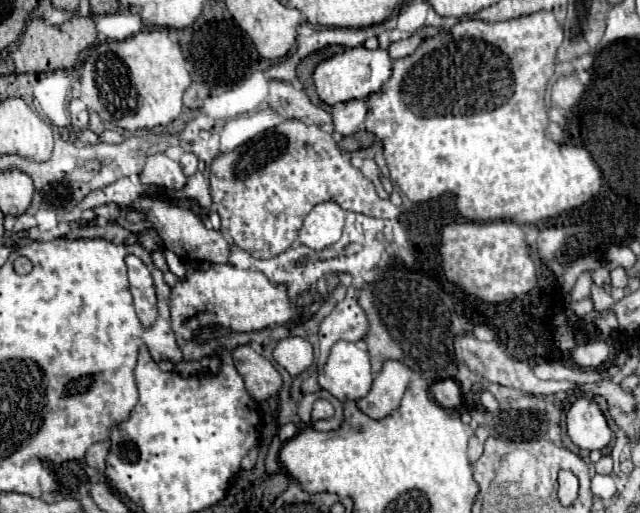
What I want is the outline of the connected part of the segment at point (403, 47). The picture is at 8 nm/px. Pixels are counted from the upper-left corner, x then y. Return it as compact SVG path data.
M420 32L412 34L410 38L398 40L398 42L394 42L394 44L388 48L388 56L390 56L392 60L398 60L398 58L404 58L404 56L410 56L410 54L420 46L422 40L424 40L424 36L422 36Z

